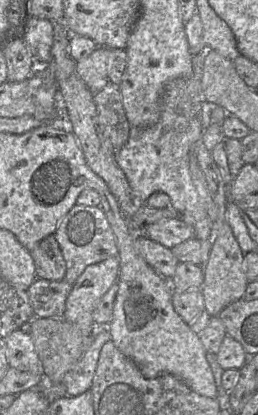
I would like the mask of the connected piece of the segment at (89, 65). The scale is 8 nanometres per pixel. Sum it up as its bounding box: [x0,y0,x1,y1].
[76,47,113,93]

